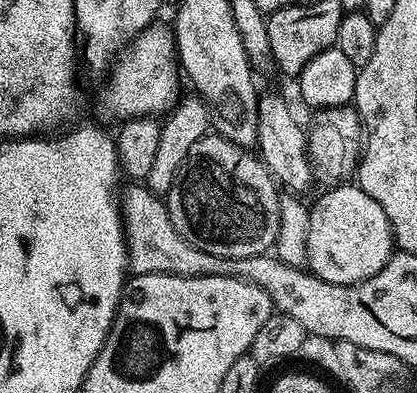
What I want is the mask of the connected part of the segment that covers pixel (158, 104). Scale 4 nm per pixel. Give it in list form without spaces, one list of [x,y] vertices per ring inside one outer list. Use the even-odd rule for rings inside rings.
[[[148,26],[131,39],[109,68],[110,80],[102,91],[102,107],[117,121],[165,116],[174,110],[180,98],[180,64],[176,58],[174,32],[169,26],[158,26]]]

